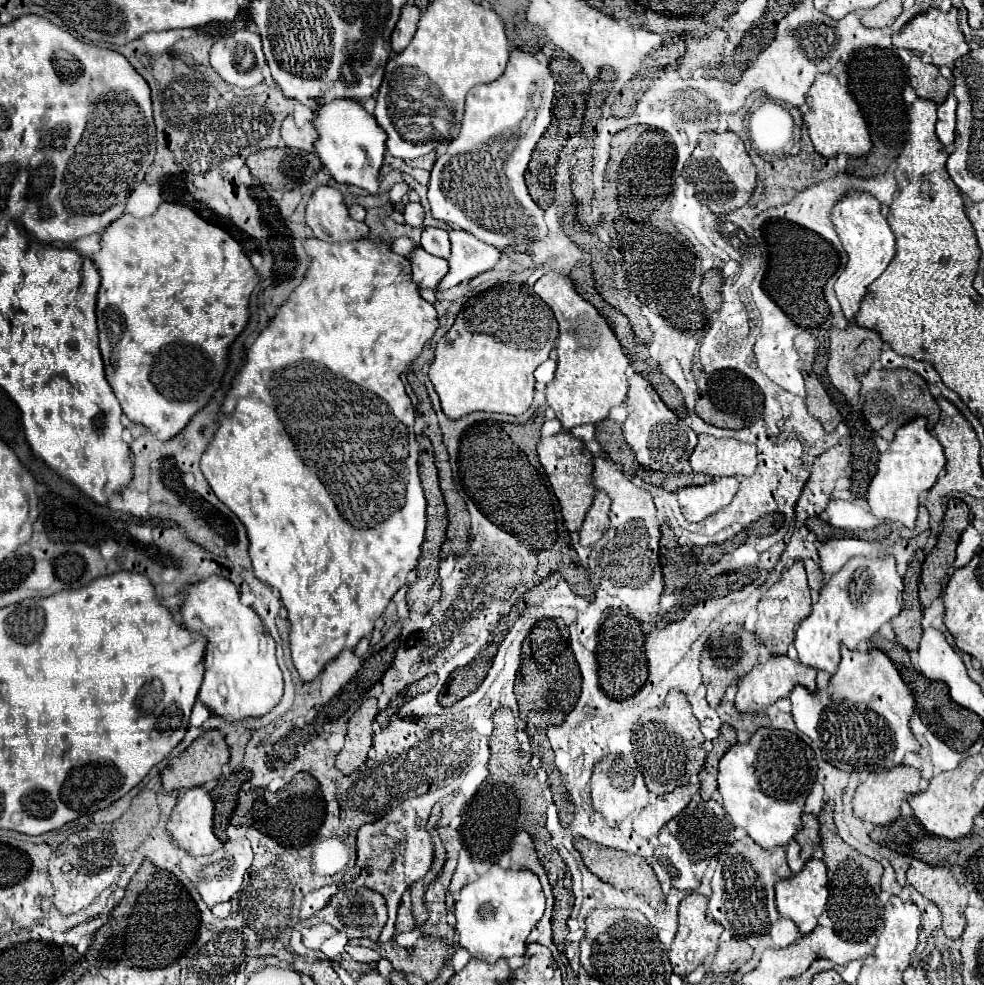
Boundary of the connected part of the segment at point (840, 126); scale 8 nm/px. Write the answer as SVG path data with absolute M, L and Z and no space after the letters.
M832 74L816 76L814 84L806 94L806 110L802 120L808 128L808 134L816 152L820 152L822 156L830 158L840 152L848 156L866 156L872 148L868 126L856 100L850 96L850 92L844 86L838 84L838 80Z

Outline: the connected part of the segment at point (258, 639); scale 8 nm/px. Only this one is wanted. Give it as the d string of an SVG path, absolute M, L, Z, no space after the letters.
M208 576L206 580L188 584L180 592L184 598L180 602L180 614L182 614L182 624L188 632L198 632L202 634L208 644L206 644L206 654L204 654L204 682L198 694L198 700L208 706L214 714L220 714L228 720L242 720L248 716L262 716L268 710L272 710L278 700L282 698L282 672L276 662L276 652L274 652L274 640L272 636L264 630L262 620L254 614L250 606L244 606L240 602L240 592L238 588L222 576Z

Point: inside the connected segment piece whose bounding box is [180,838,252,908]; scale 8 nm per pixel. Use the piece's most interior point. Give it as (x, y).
(218, 876)

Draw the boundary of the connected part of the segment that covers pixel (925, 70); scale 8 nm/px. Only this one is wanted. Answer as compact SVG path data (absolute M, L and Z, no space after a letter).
M912 56L906 76L920 98L928 98L936 104L942 104L952 88L952 84L944 76L940 76L934 64L922 62L918 56Z

